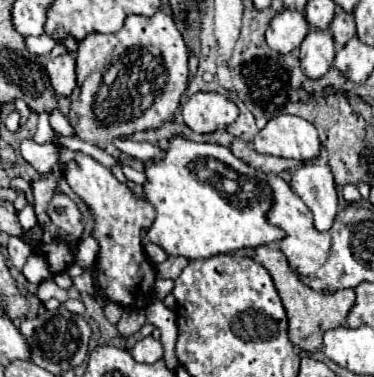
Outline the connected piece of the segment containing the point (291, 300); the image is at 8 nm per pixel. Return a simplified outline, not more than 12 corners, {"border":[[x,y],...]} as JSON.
{"border":[[258,247],[286,315],[290,341],[316,353],[344,325],[354,289],[324,295],[306,287],[282,251]]}

